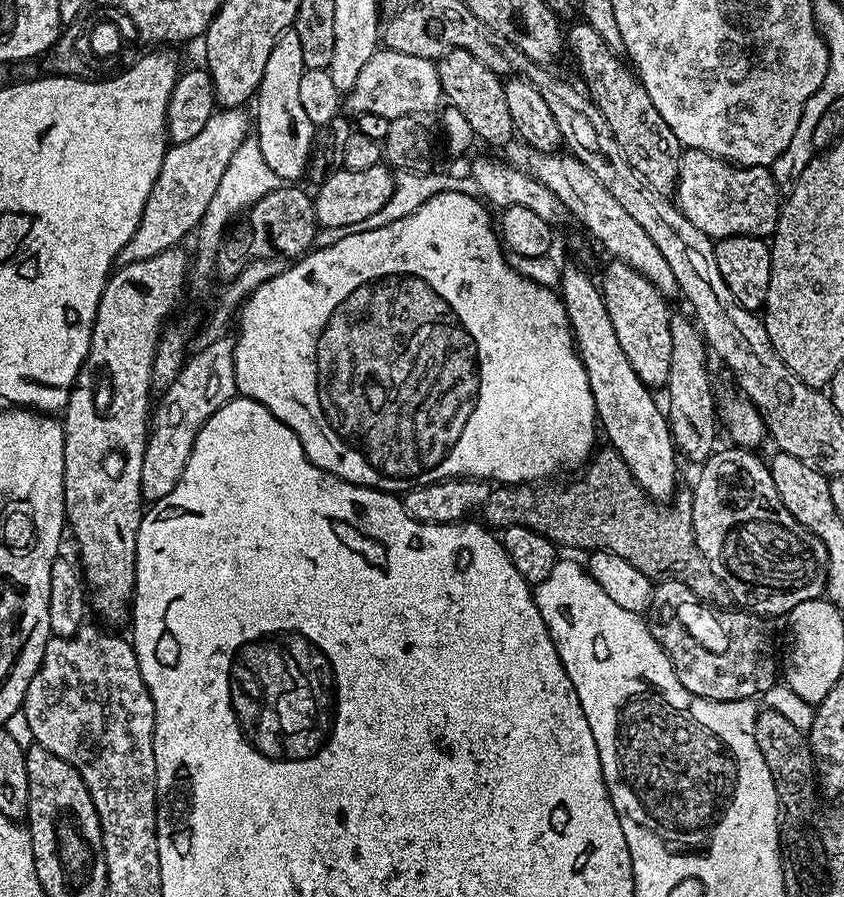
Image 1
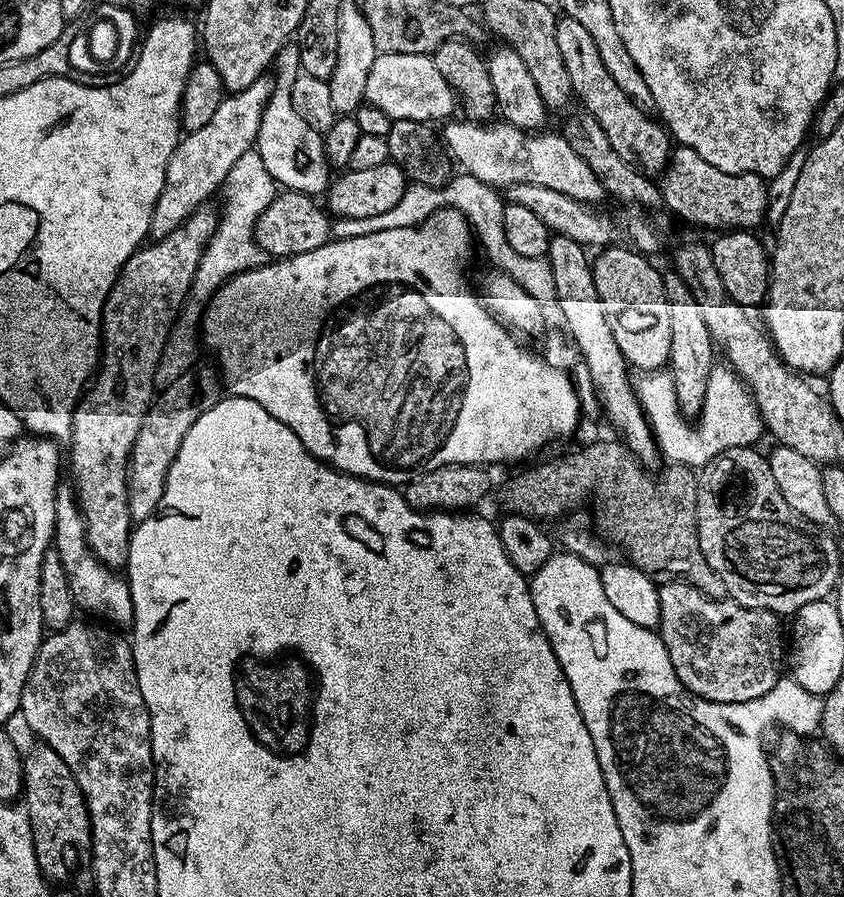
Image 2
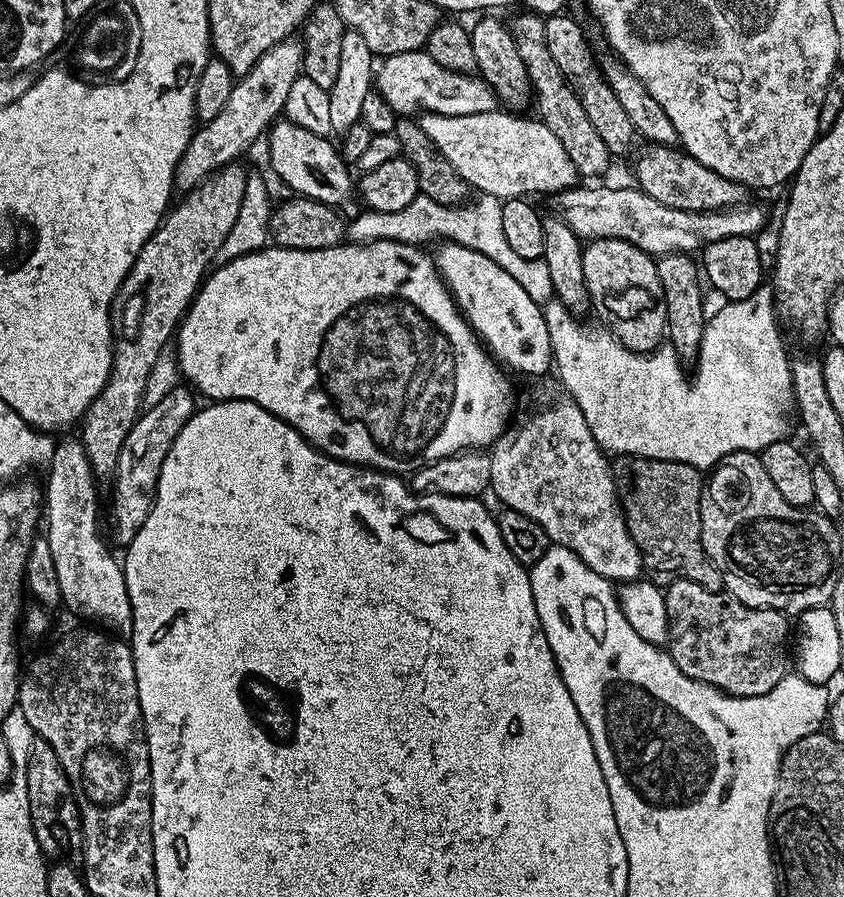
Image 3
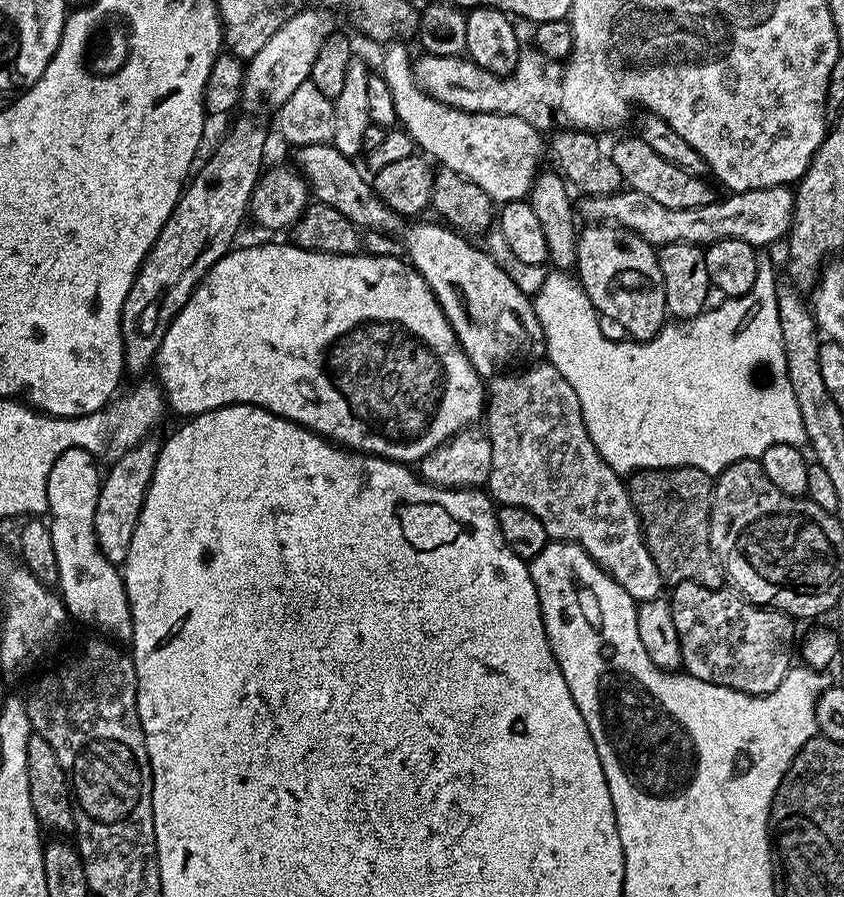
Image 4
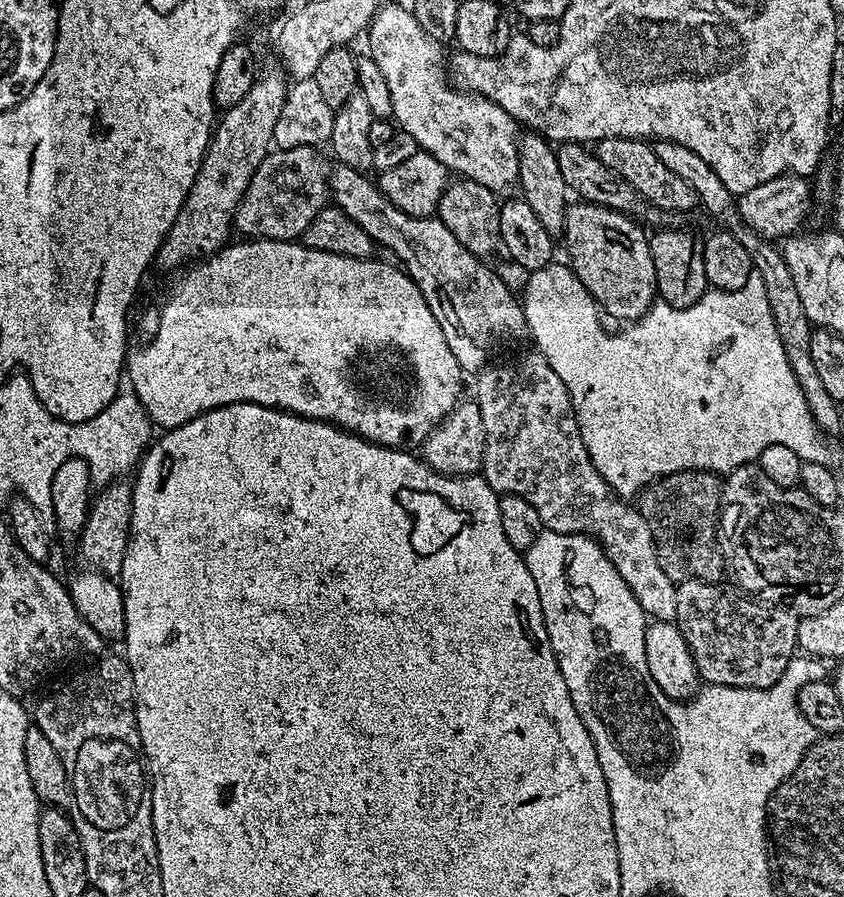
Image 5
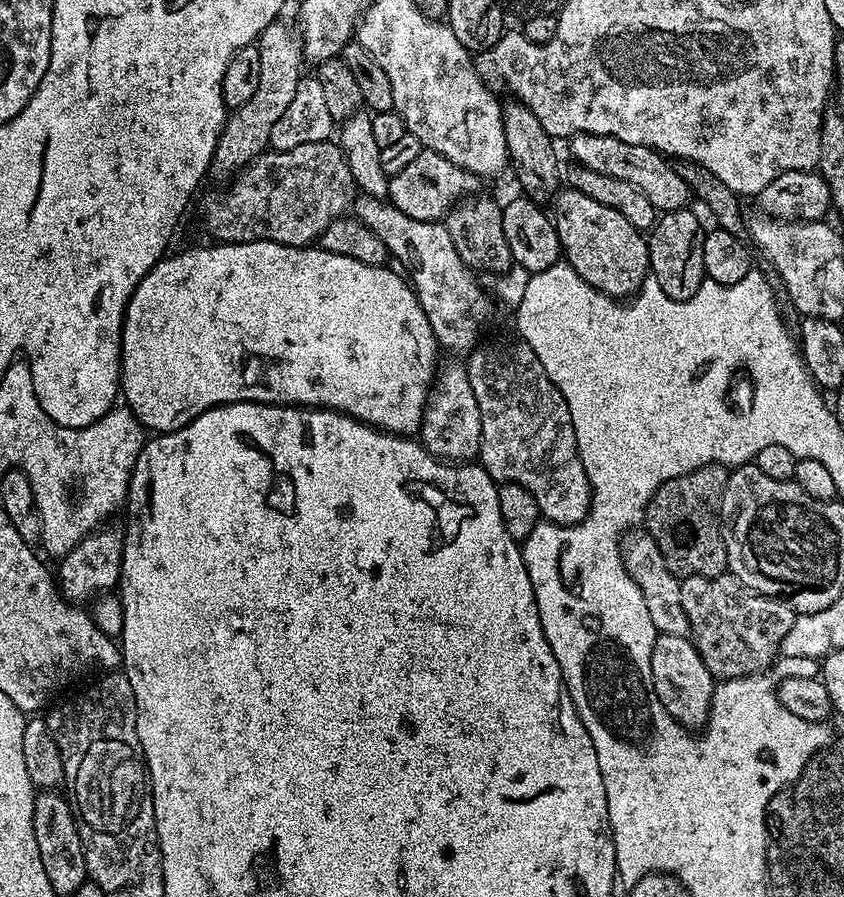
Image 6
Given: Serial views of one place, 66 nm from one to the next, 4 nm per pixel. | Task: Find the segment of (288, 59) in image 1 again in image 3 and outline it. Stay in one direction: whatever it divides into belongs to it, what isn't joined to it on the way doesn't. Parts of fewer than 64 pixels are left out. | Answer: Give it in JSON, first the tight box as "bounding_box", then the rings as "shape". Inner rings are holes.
{"bounding_box":[267,118,354,206],"shape":[[[287,118],[277,119],[267,133],[268,160],[276,171],[276,176],[288,188],[293,188],[296,196],[305,196],[323,204],[341,206],[354,200],[354,176],[345,164],[337,145],[331,139],[310,134],[302,126],[292,124]]]}

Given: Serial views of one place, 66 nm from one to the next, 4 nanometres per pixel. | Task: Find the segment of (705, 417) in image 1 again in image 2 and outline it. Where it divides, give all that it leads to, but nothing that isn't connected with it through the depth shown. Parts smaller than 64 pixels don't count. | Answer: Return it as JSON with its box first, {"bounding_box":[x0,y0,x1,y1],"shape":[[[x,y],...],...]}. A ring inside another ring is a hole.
{"bounding_box":[663,270,718,418],"shape":[[[675,270],[665,271],[663,278],[666,302],[670,306],[670,358],[666,368],[674,382],[680,413],[685,418],[696,418],[704,411],[706,386],[717,363],[718,352],[714,347],[710,330],[706,330],[706,318],[702,318],[702,306],[698,306],[698,298],[694,298],[690,286],[686,286],[686,282]]]}

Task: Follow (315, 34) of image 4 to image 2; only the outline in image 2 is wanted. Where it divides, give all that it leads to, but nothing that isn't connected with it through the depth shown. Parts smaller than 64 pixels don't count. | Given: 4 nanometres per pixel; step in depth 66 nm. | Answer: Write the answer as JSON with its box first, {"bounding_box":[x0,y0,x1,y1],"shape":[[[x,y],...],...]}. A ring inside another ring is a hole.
{"bounding_box":[150,74,273,240],"shape":[[[265,74],[250,82],[246,90],[225,95],[222,106],[218,106],[210,122],[206,122],[202,130],[189,132],[181,139],[166,166],[166,182],[162,186],[162,194],[158,194],[158,202],[150,218],[152,240],[161,240],[166,238],[166,234],[178,230],[190,214],[205,207],[211,201],[208,199],[221,191],[227,174],[234,168],[234,162],[254,148],[258,126],[262,122],[262,110],[266,110],[273,83],[273,77]]]}

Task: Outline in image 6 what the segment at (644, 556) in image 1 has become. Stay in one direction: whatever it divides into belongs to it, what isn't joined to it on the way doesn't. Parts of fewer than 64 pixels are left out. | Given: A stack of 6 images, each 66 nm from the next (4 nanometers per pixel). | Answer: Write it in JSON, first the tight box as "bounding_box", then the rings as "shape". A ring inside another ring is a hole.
{"bounding_box":[643,464,729,577],"shape":[[[704,464],[693,472],[670,478],[652,495],[644,511],[643,527],[658,542],[666,566],[678,577],[723,576],[728,572],[724,545],[722,498],[729,469],[723,464]]]}

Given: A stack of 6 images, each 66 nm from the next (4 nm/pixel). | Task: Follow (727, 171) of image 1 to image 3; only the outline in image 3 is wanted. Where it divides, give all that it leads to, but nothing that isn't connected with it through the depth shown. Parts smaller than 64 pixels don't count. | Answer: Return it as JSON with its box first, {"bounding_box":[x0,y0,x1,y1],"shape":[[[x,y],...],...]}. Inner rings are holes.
{"bounding_box":[635,146,748,212],"shape":[[[648,146],[645,152],[636,160],[635,183],[650,198],[662,202],[662,206],[674,206],[674,210],[690,210],[691,212],[713,212],[719,208],[733,208],[735,204],[742,204],[747,201],[748,190],[744,185],[734,182],[730,178],[722,178],[722,174],[714,174],[702,162],[676,146]]]}

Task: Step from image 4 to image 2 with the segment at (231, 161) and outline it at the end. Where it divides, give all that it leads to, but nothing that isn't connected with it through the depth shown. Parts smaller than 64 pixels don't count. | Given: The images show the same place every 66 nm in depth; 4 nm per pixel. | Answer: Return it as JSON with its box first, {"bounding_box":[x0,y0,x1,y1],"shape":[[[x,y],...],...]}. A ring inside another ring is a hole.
{"bounding_box":[70,206,217,570],"shape":[[[205,206],[199,208],[194,214],[190,214],[190,218],[186,218],[186,222],[182,222],[182,226],[178,230],[174,230],[170,234],[166,234],[166,238],[161,240],[152,240],[145,243],[143,246],[136,249],[127,262],[124,263],[124,268],[120,272],[119,278],[114,282],[114,286],[110,290],[110,294],[104,303],[104,317],[100,323],[100,359],[98,367],[94,373],[94,379],[89,383],[85,393],[76,401],[76,409],[72,415],[72,439],[70,447],[72,447],[72,480],[74,485],[74,495],[76,503],[80,505],[80,513],[86,522],[86,538],[90,550],[96,557],[99,558],[104,564],[113,570],[120,570],[128,563],[128,547],[132,541],[132,530],[134,521],[130,514],[130,506],[128,505],[128,463],[130,462],[130,454],[134,442],[138,438],[138,430],[142,426],[144,416],[148,413],[149,408],[152,406],[154,399],[154,385],[156,382],[156,367],[160,364],[162,358],[162,350],[166,346],[166,338],[168,337],[168,329],[176,320],[176,315],[179,314],[181,308],[184,306],[184,300],[188,297],[188,291],[192,285],[194,278],[194,270],[198,270],[198,262],[202,258],[204,248],[210,242],[211,236],[215,232],[217,226],[217,209],[212,206]]]}

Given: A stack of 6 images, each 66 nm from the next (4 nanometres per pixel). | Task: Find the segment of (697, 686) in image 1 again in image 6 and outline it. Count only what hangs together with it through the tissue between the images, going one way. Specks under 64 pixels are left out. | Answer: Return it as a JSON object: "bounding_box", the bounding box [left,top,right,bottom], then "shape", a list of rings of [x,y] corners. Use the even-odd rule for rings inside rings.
{"bounding_box":[680,574,798,682],"shape":[[[731,574],[683,577],[680,593],[690,639],[706,662],[706,670],[720,682],[767,673],[776,655],[781,655],[786,633],[798,615],[786,601],[752,592]]]}

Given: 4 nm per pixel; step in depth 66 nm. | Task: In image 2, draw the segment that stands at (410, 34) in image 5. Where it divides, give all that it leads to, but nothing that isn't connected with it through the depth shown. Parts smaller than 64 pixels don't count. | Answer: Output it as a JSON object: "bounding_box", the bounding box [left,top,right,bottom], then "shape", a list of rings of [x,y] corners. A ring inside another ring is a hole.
{"bounding_box":[442,118,605,206],"shape":[[[467,118],[461,121],[461,124],[445,123],[442,140],[452,160],[474,178],[493,186],[532,182],[558,190],[558,194],[570,194],[570,198],[593,206],[599,205],[600,199],[605,199],[602,182],[598,182],[594,170],[590,170],[590,166],[574,154],[574,146],[570,146],[563,135],[551,136],[548,130],[526,132],[503,122],[473,122]]]}

